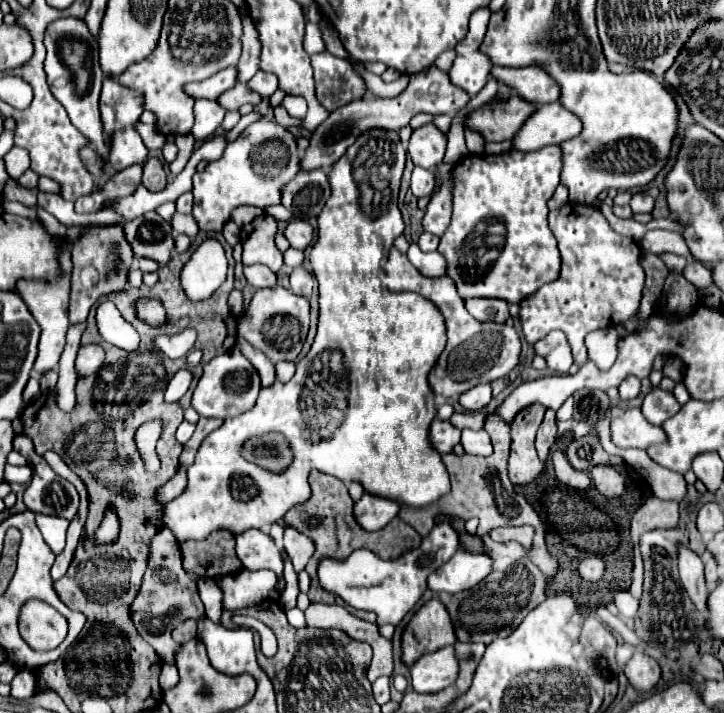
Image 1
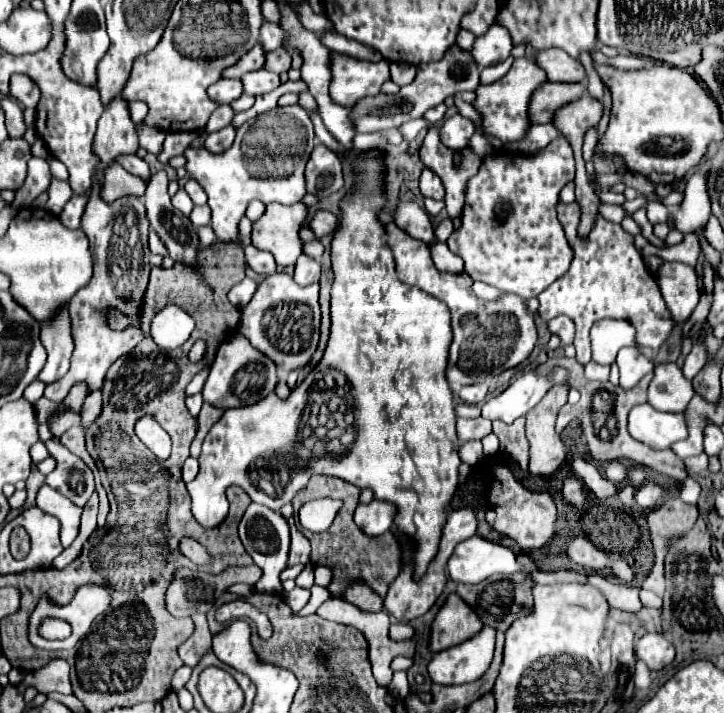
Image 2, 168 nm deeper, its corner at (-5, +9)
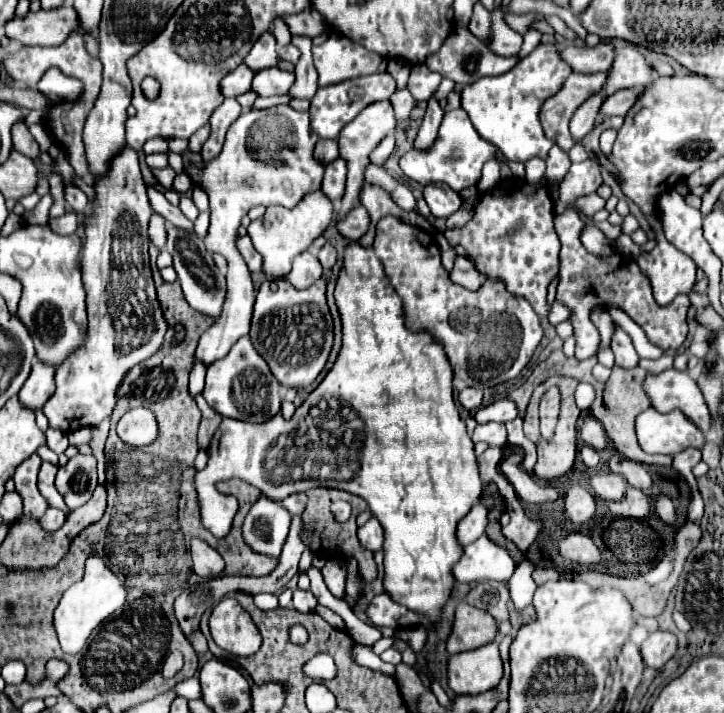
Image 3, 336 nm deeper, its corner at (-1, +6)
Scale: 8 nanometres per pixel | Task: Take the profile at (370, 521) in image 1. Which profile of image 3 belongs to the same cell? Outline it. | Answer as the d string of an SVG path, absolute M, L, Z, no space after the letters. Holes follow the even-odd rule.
M371 517L363 527L359 527L357 535L359 535L361 545L367 551L377 553L377 551L383 549L383 527L381 527L381 523L375 517Z

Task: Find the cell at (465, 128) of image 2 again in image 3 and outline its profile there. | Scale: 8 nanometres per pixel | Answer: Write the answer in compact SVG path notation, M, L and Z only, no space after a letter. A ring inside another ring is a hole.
M455 109L455 111L445 113L433 147L429 151L419 151L419 149L407 151L399 159L399 167L409 165L409 169L407 169L409 179L413 179L421 185L429 185L429 183L439 181L439 183L445 183L453 191L459 193L465 187L473 187L479 183L483 165L489 159L493 159L495 153L497 153L497 147L493 147L493 143L485 143L485 139L481 139L481 135L477 135L477 131L469 123L469 117L465 115L465 111Z

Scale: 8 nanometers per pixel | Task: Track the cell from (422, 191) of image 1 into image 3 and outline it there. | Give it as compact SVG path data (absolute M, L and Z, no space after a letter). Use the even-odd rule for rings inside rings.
M431 183L429 187L425 187L423 197L425 197L431 213L435 217L441 217L441 219L447 219L463 203L459 193L455 193L451 187L447 187L443 183Z

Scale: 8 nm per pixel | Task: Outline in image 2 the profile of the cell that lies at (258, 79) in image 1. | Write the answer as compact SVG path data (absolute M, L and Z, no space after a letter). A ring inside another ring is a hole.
M277 48L277 50L269 52L263 68L269 72L277 72L277 74L287 72L291 68L291 54L285 52L285 48Z

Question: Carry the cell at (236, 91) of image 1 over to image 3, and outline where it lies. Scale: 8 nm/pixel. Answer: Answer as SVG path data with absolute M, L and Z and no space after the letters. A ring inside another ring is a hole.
M269 67L263 71L257 71L253 79L253 91L261 97L273 97L273 95L285 95L289 93L291 85L295 83L295 73L283 71L279 67Z

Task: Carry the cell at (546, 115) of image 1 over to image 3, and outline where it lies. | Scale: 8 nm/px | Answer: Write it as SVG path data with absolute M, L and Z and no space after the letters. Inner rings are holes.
M621 89L621 91L615 91L611 97L605 99L603 107L601 107L601 113L603 115L627 115L629 109L635 105L635 101L639 99L641 95L641 89Z

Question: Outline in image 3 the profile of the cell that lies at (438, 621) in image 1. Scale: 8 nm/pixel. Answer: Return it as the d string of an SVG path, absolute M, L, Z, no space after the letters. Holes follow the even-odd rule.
M459 603L455 611L455 623L453 633L447 641L449 653L463 653L477 647L483 647L485 643L491 643L499 637L495 619L477 607L471 607L467 603Z

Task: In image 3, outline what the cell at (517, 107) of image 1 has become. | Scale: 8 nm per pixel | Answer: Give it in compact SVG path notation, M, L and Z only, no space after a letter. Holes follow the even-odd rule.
M607 71L597 73L597 75L577 75L573 73L563 89L549 97L541 109L541 125L545 131L545 137L551 139L555 145L559 145L565 153L575 145L569 133L569 119L573 117L575 109L589 99L591 95L595 95L597 91L601 91L601 87L607 81Z

